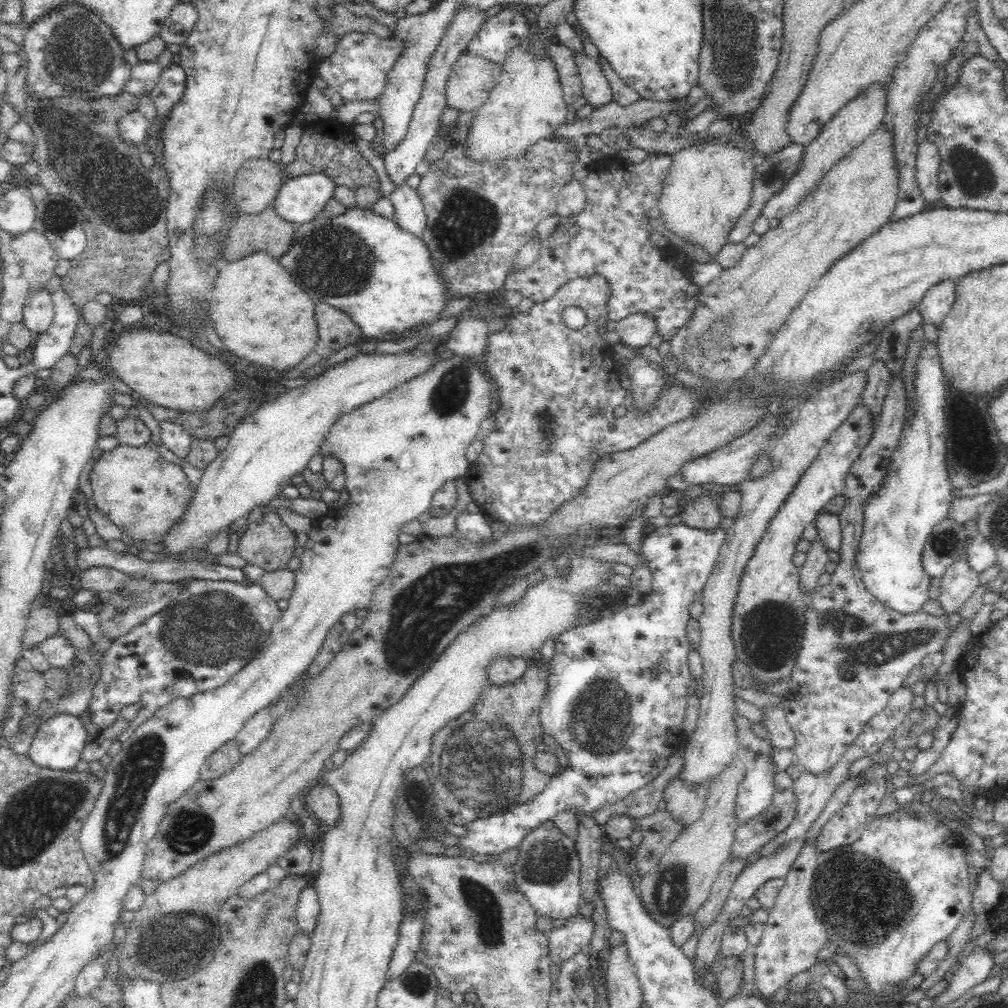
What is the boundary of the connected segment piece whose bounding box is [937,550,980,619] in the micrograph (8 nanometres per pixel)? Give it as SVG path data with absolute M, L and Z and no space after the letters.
M965 550L941 577L941 594L937 600L945 611L943 618L948 619L950 614L959 612L979 585L979 574L969 566Z

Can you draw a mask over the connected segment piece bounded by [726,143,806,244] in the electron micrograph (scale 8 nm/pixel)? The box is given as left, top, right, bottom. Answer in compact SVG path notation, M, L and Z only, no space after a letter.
M792 143L784 146L784 148L778 152L769 154L765 159L757 160L754 170L751 204L728 233L727 243L736 244L736 242L742 242L747 236L750 236L750 233L753 232L754 221L762 215L762 210L766 202L768 202L774 194L778 194L779 190L784 188L784 185L790 180L790 177L800 168L805 148L806 146L802 144Z

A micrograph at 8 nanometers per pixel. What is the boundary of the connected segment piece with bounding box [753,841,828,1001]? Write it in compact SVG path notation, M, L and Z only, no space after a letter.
M805 841L796 860L785 876L784 886L780 889L775 905L769 910L765 929L760 942L753 948L755 954L755 987L762 998L770 1001L776 990L780 990L793 976L808 970L819 960L818 952L828 941L824 923L818 919L811 899L811 888L817 869L815 843Z

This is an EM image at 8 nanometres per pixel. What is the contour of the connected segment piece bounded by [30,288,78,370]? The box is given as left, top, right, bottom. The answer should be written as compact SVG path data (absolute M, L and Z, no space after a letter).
M62 288L52 293L52 300L55 306L53 321L46 332L36 335L30 368L51 368L69 352L73 342L78 309Z

